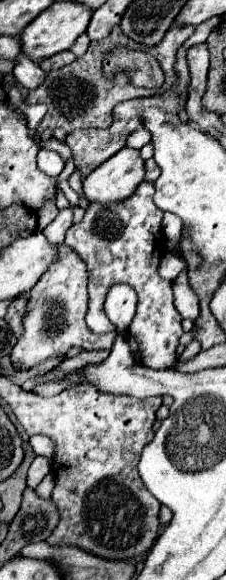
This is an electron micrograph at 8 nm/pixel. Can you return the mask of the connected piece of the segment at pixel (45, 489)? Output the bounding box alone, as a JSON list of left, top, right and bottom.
[36,474,54,498]

